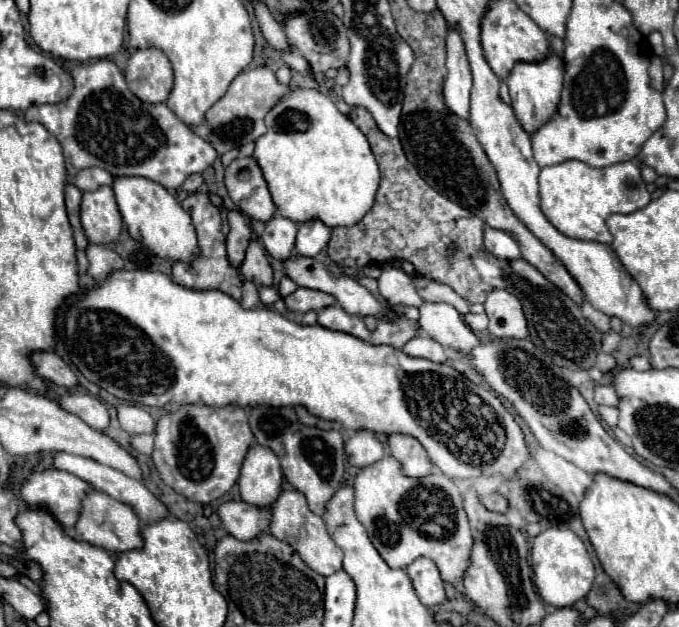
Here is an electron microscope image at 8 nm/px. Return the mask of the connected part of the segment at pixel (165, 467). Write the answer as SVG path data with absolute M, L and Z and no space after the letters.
M182 404L178 410L164 414L154 432L152 462L174 492L188 500L210 504L222 498L238 480L240 466L248 448L254 444L246 410L240 406L210 408L204 404Z

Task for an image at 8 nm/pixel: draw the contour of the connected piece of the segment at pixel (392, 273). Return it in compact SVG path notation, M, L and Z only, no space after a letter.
M382 268L378 278L380 294L390 302L390 306L406 304L406 306L420 306L422 298L418 296L412 282L404 282L404 272L398 268Z

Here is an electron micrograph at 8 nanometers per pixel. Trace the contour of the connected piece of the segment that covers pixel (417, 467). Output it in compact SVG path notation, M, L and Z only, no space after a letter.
M390 434L388 446L390 454L402 464L404 474L408 474L410 478L428 476L434 470L424 446L416 438L408 434Z

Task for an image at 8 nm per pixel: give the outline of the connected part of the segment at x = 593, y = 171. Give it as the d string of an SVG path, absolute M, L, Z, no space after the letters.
M566 160L540 170L540 208L556 230L570 238L594 240L602 244L612 242L606 228L610 214L630 214L650 202L650 192L640 178L636 162L620 162L606 168L592 168L580 160Z

